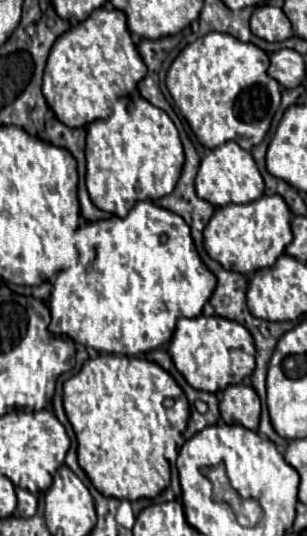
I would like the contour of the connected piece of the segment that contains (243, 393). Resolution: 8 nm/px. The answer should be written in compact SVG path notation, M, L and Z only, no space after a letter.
M228 386L220 400L220 414L226 424L240 424L248 430L256 430L260 420L260 398L252 386Z

